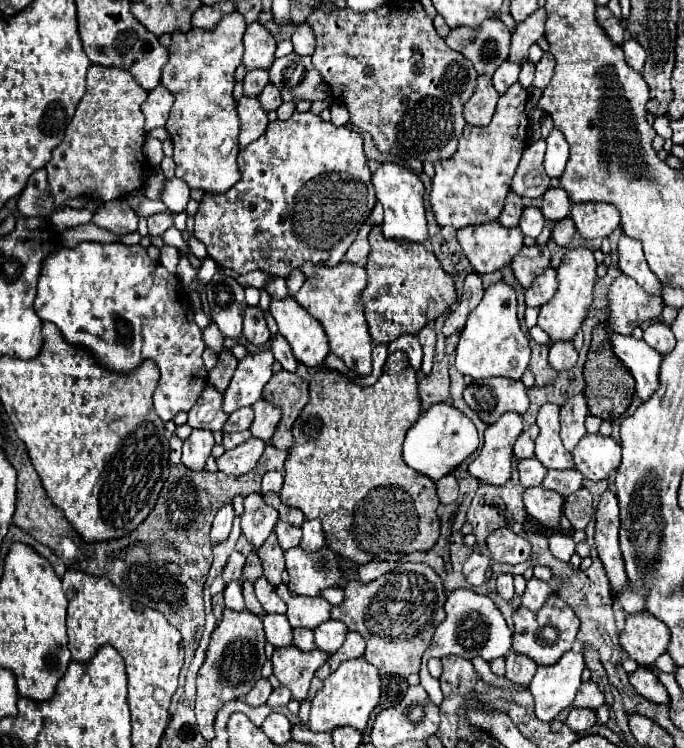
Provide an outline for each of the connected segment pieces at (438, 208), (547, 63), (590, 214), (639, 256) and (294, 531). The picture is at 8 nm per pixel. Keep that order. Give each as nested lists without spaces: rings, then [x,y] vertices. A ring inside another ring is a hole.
[[[514,82],[500,96],[490,126],[486,128],[466,126],[458,142],[456,154],[450,160],[434,164],[436,176],[432,180],[430,204],[438,226],[454,226],[456,230],[460,230],[464,226],[488,224],[498,220],[504,208],[504,198],[510,192],[512,176],[528,144],[530,122],[526,114],[526,102],[528,102],[528,88],[522,88],[520,82]],[[520,124],[524,124],[522,140],[518,136]]]
[[[544,52],[540,62],[536,64],[536,76],[534,76],[532,86],[544,90],[552,78],[552,72],[554,72],[554,56],[550,56],[550,52]]]
[[[572,204],[570,216],[586,240],[604,238],[620,226],[618,208],[612,204]]]
[[[622,234],[620,242],[618,242],[618,260],[620,260],[620,270],[634,278],[648,294],[662,298],[662,284],[660,280],[654,276],[654,272],[650,272],[648,262],[644,258],[642,246],[640,242],[628,238],[626,234]]]
[[[282,520],[276,524],[274,532],[276,532],[276,536],[278,536],[278,544],[280,544],[280,548],[282,548],[282,550],[288,550],[288,548],[294,548],[294,546],[298,546],[298,542],[300,542],[300,536],[302,536],[300,528],[296,528],[296,526],[290,526],[290,524],[282,522]]]

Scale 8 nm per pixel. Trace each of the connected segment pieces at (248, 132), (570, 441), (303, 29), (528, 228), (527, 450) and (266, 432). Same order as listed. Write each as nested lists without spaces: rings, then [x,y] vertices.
[[[242,96],[242,100],[238,102],[238,118],[240,118],[238,144],[240,144],[240,150],[244,150],[252,140],[264,134],[268,126],[268,118],[258,98],[246,98],[246,96]]]
[[[580,394],[576,398],[570,398],[560,408],[560,424],[562,424],[560,436],[562,436],[562,442],[564,442],[566,450],[572,452],[576,448],[578,440],[586,434],[586,428],[584,428],[586,416],[588,416],[588,404],[586,404],[584,394]]]
[[[298,24],[298,28],[292,34],[292,44],[294,44],[294,52],[298,56],[312,56],[316,42],[314,42],[314,32],[310,30],[308,24]]]
[[[536,206],[524,208],[522,218],[520,218],[520,230],[522,230],[522,234],[530,236],[530,238],[538,238],[538,234],[542,232],[542,228],[544,228],[544,216],[542,216],[540,208],[536,208]]]
[[[532,424],[528,430],[524,430],[524,432],[518,436],[518,440],[516,440],[516,444],[514,444],[514,456],[516,456],[518,460],[522,460],[522,458],[532,458],[532,456],[534,456],[536,436],[538,436],[538,426],[536,426],[536,424]]]
[[[258,400],[254,406],[254,420],[252,420],[252,426],[250,426],[250,434],[252,436],[258,436],[262,442],[270,442],[274,430],[276,430],[276,424],[280,420],[280,412],[276,406],[272,406],[270,402],[266,400]]]

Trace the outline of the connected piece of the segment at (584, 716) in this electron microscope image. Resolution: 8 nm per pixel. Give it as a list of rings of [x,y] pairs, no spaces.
[[[572,708],[568,718],[566,718],[566,724],[570,724],[570,728],[574,728],[574,732],[586,732],[586,730],[590,730],[596,724],[594,710]]]

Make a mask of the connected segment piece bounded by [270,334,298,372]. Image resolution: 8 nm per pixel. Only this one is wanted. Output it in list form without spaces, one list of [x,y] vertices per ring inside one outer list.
[[[274,334],[272,336],[272,340],[270,340],[270,350],[274,352],[274,358],[282,364],[282,368],[284,370],[288,370],[288,372],[294,372],[296,370],[296,358],[294,358],[294,354],[290,352],[290,344],[286,344],[286,340],[284,340],[284,336],[282,334]]]

